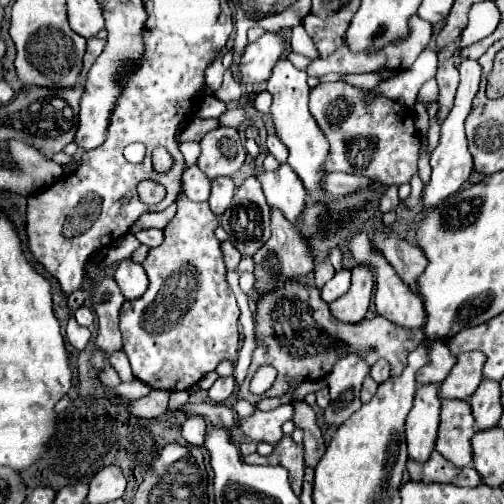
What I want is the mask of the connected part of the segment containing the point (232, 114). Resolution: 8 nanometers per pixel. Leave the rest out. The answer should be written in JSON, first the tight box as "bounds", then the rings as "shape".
{"bounds":[218,108,246,128],"shape":[[[232,108],[232,110],[224,112],[224,114],[218,118],[218,124],[220,124],[220,126],[234,126],[234,128],[238,128],[244,120],[246,120],[246,112],[244,112],[242,108]]]}

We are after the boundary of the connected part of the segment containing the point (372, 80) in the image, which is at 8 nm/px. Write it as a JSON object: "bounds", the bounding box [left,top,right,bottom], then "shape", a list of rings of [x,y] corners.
{"bounds":[340,74,382,88],"shape":[[[346,74],[346,76],[342,76],[340,78],[342,82],[346,82],[346,84],[356,84],[358,88],[376,88],[380,82],[382,82],[382,78],[380,76],[376,76],[376,74]]]}

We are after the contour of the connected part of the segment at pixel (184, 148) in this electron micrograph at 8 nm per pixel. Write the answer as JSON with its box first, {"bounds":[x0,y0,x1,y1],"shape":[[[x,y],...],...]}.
{"bounds":[180,144,200,166],"shape":[[[182,144],[182,146],[180,146],[180,152],[182,152],[182,156],[184,156],[186,166],[196,164],[196,160],[198,160],[198,156],[200,156],[200,144]]]}

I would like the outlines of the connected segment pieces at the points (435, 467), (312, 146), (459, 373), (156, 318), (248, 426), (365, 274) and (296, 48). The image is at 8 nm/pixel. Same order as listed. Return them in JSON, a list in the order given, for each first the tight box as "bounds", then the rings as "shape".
[{"bounds":[408,452,482,486],"shape":[[[432,452],[426,462],[416,462],[408,458],[408,472],[412,480],[428,480],[428,482],[446,482],[446,484],[460,484],[460,486],[480,486],[482,480],[472,466],[454,468],[448,464],[440,452]]]},{"bounds":[266,60,330,202],"shape":[[[278,60],[278,64],[272,70],[272,76],[266,82],[266,90],[274,96],[272,120],[274,120],[278,138],[290,150],[288,164],[304,182],[306,190],[310,192],[310,198],[314,202],[326,202],[326,200],[330,200],[330,196],[324,196],[324,192],[320,192],[320,180],[324,178],[324,172],[320,172],[320,168],[324,164],[324,156],[328,156],[328,142],[324,140],[324,134],[320,132],[316,120],[312,118],[312,114],[308,110],[310,88],[306,84],[306,78],[308,78],[308,74],[302,70],[296,70],[290,60]]]},{"bounds":[438,352,484,400],"shape":[[[466,352],[456,356],[456,364],[448,374],[448,380],[440,384],[438,396],[442,400],[466,400],[470,398],[478,384],[482,382],[482,366],[484,354],[482,352]]]},{"bounds":[120,194,240,390],"shape":[[[184,194],[176,200],[178,212],[164,228],[164,242],[152,248],[142,264],[150,286],[138,300],[126,300],[120,310],[120,330],[124,338],[124,352],[130,358],[132,372],[138,380],[160,390],[188,390],[196,386],[208,372],[216,370],[222,360],[236,360],[240,350],[238,332],[238,304],[232,288],[226,284],[226,266],[222,262],[220,242],[214,236],[218,218],[208,208],[208,202],[192,202]]]},{"bounds":[238,406,292,446],"shape":[[[278,406],[276,410],[270,410],[270,412],[256,410],[248,418],[238,418],[238,426],[246,438],[254,442],[268,442],[276,446],[280,438],[284,436],[282,424],[290,418],[292,418],[290,406]]]},{"bounds":[330,266,374,324],"shape":[[[356,266],[352,268],[352,286],[350,290],[330,304],[332,316],[344,324],[356,324],[362,322],[374,290],[374,272],[368,266]]]},{"bounds":[290,24,318,60],"shape":[[[301,24],[292,29],[290,46],[294,53],[308,57],[311,60],[318,57],[318,51],[315,48],[311,37],[307,34]]]}]

